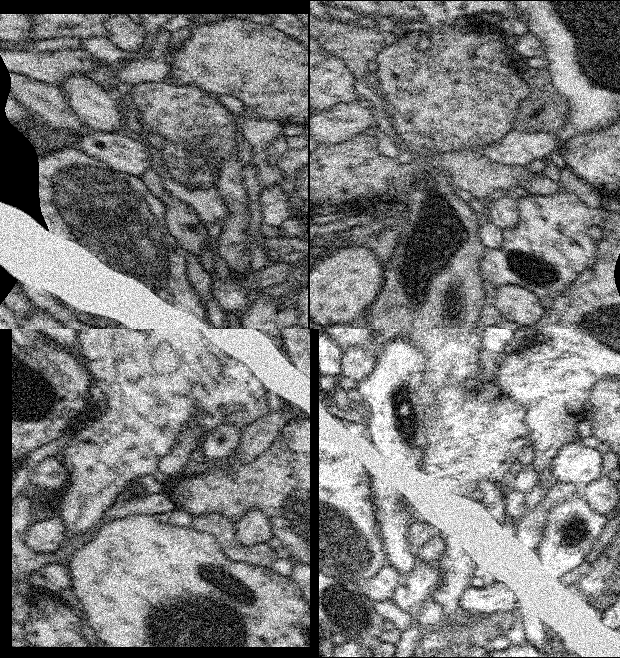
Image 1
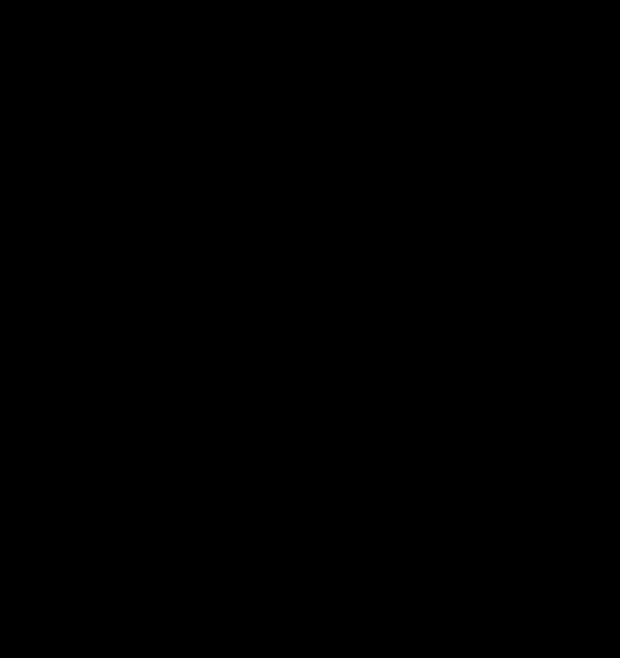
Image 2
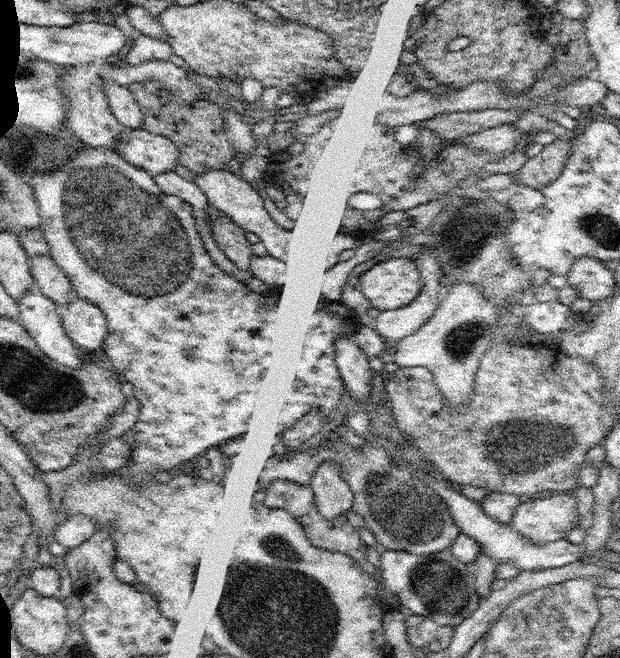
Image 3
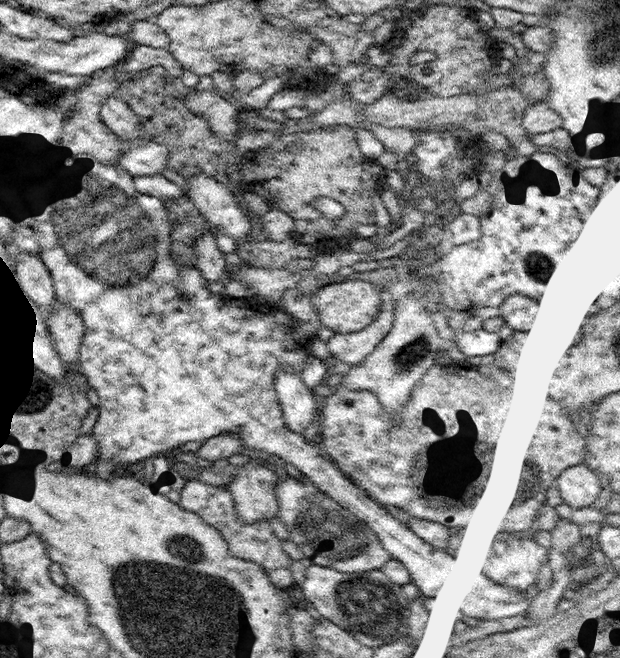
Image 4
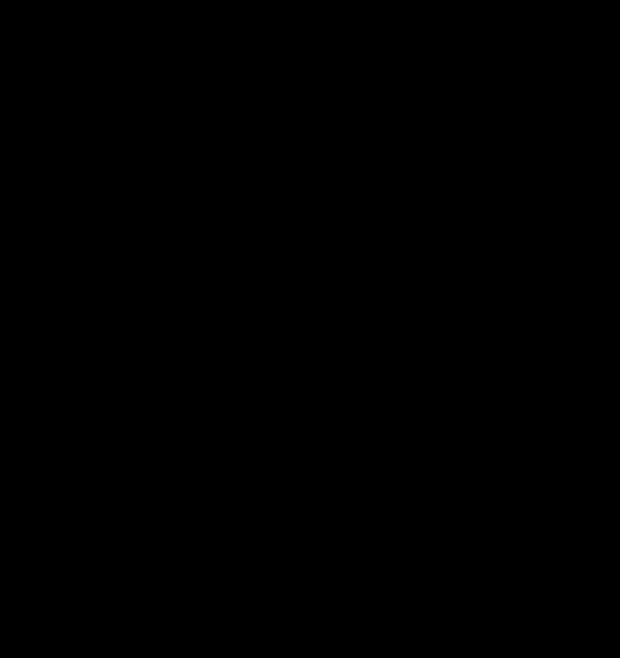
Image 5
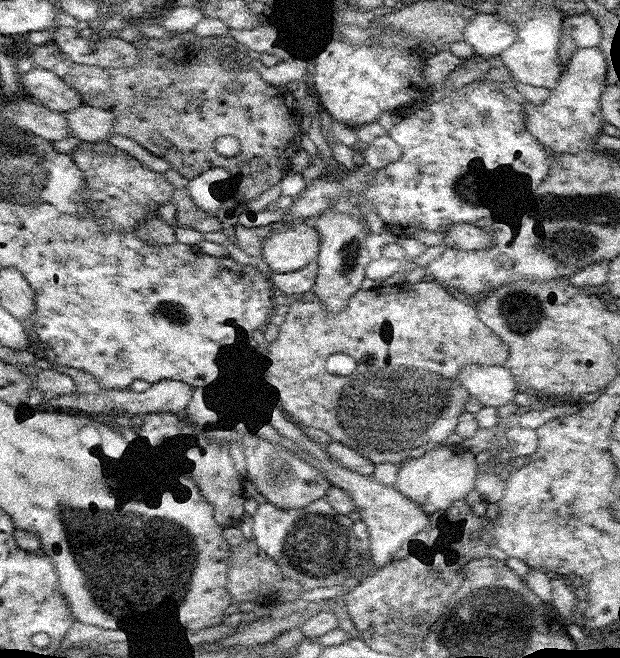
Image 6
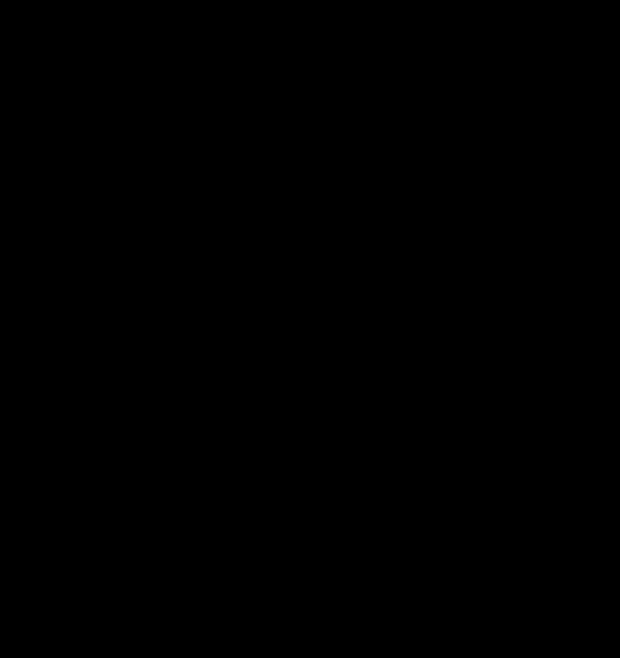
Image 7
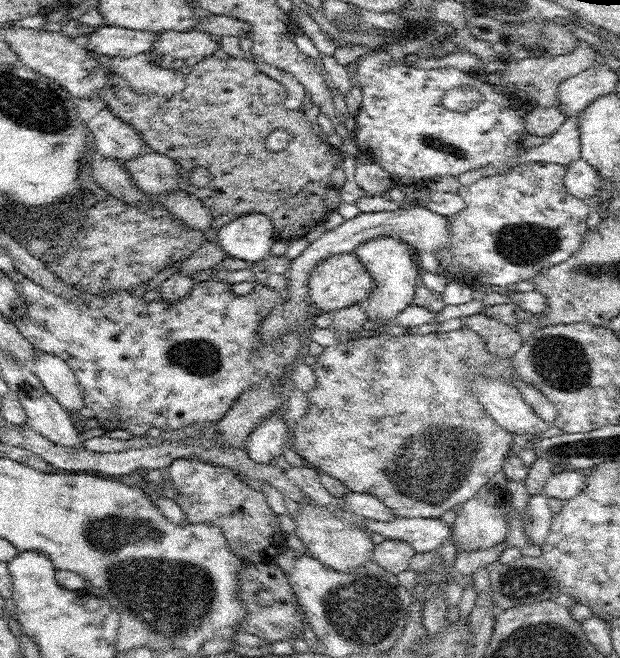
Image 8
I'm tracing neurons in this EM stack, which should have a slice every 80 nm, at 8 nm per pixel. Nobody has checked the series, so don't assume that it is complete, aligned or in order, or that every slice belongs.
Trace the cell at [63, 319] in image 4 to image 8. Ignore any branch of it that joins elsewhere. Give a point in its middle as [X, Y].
[53, 373]

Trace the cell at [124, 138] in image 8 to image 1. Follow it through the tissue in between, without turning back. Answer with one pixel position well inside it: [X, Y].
[93, 105]

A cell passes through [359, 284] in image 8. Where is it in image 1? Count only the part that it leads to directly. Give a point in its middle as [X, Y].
[343, 283]

